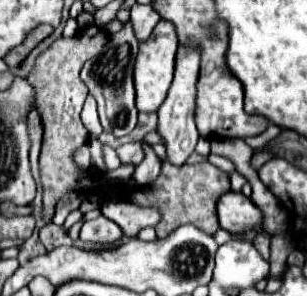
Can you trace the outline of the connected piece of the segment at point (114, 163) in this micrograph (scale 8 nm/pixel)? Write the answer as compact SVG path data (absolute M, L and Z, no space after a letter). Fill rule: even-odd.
M103 146L103 157L107 167L107 170L112 170L122 165L116 151L108 146Z

